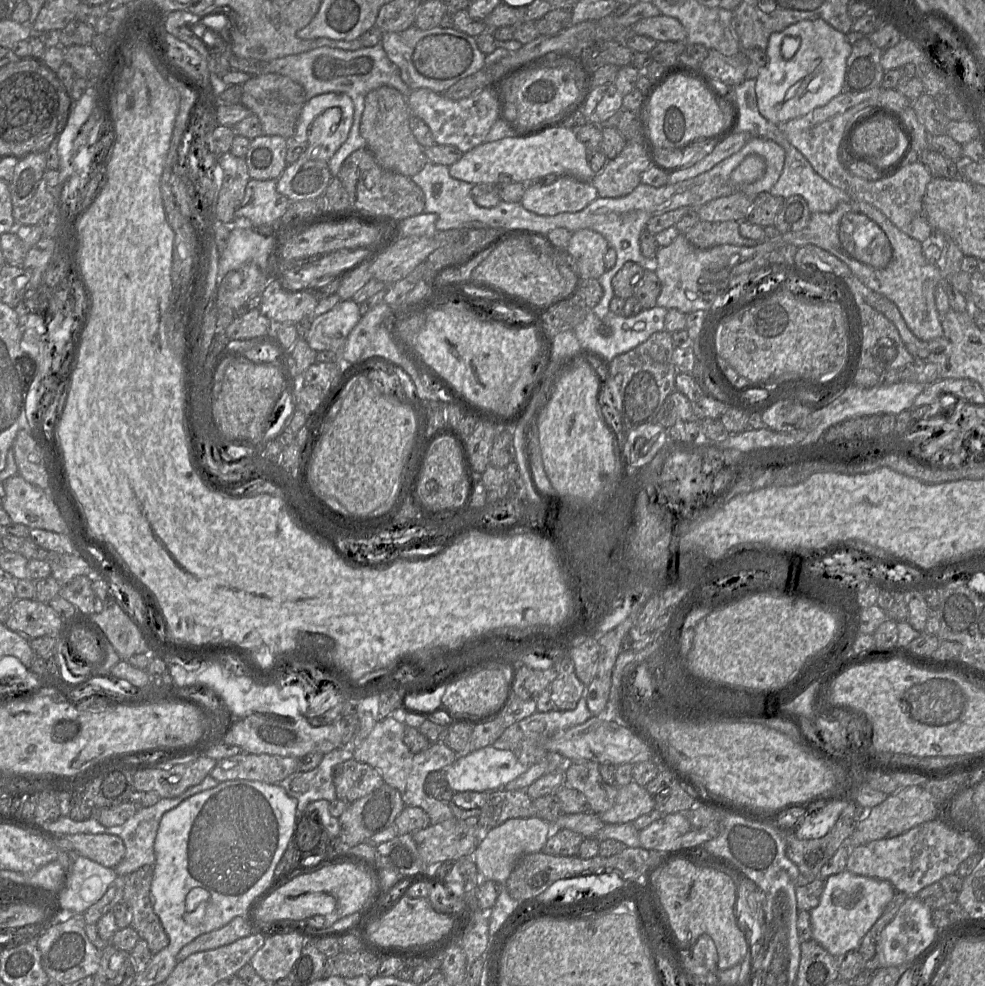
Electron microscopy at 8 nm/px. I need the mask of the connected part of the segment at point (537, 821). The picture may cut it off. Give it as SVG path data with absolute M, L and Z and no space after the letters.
M537 815L510 818L496 827L483 830L472 852L481 881L505 883L521 857L543 850L552 831L553 825Z

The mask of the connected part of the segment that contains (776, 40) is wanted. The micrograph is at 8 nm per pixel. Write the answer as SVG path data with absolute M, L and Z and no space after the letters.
M822 19L802 20L780 32L772 33L765 50L768 62L755 79L757 108L761 116L775 125L782 125L827 104L841 94L846 62L851 51L852 45L847 41L846 35Z

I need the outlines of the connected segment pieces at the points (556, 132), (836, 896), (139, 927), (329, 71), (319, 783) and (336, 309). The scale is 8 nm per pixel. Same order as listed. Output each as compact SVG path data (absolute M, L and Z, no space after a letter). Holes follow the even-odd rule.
M562 126L548 129L535 136L525 138L513 136L483 142L463 153L458 161L449 166L449 173L451 177L473 185L513 182L531 184L548 174L591 181L595 173L589 166L586 153L586 147L576 134Z
M847 870L824 881L819 904L810 911L812 939L836 958L858 950L866 933L881 916L895 895L895 888L886 880L860 876Z
M143 866L124 877L123 901L132 914L131 927L147 942L152 955L169 944L169 938L152 906L153 866Z
M380 43L371 47L362 46L358 50L343 50L323 46L273 59L268 64L270 65L270 73L288 76L299 83L305 89L306 102L317 95L329 92L346 93L352 99L354 104L353 125L347 140L329 161L332 177L338 176L344 161L349 155L360 148L366 147L366 141L360 133L360 123L367 94L382 86L393 87L407 98L412 91L402 80L398 67L388 58Z
M339 747L324 754L320 764L313 770L306 772L294 772L277 783L287 795L297 800L296 816L299 817L305 811L307 805L316 800L327 800L329 802L337 798L335 786L332 779L333 768L347 760L350 756L350 747ZM301 778L307 783L307 791L298 793L291 788L291 782Z
M341 300L330 311L316 317L306 335L309 346L319 352L341 352L347 337L361 318L359 304Z

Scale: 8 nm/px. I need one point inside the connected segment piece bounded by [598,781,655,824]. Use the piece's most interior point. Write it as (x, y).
(632, 801)

